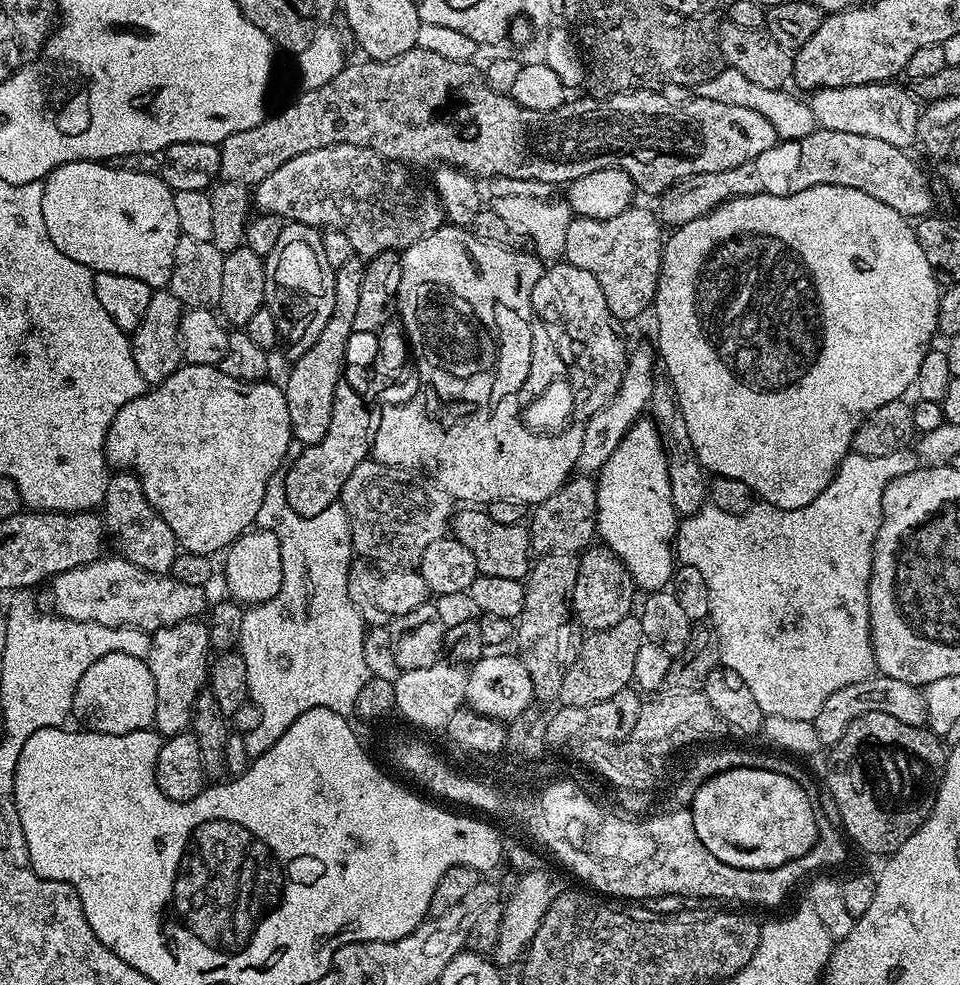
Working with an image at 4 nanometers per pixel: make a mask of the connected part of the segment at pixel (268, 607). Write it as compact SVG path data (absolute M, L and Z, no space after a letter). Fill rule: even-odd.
M278 471L266 486L266 498L256 515L261 529L273 532L281 548L281 588L268 601L251 605L242 618L242 634L238 651L246 662L246 682L251 703L256 703L260 721L252 733L244 736L246 754L255 758L266 754L282 734L306 710L329 708L344 714L355 709L358 690L366 686L368 667L362 658L362 642L366 625L348 593L348 575L354 559L352 535L346 510L338 502L317 516L300 516L284 497L284 472Z

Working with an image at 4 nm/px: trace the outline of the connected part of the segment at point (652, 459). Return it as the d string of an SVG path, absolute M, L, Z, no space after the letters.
M641 418L630 426L622 442L618 442L614 454L610 454L610 458L606 458L606 462L600 467L595 481L596 530L603 547L610 549L630 570L637 589L645 593L663 589L671 581L674 571L674 541L678 517L670 498L670 474L664 453L664 440L660 437L657 421Z

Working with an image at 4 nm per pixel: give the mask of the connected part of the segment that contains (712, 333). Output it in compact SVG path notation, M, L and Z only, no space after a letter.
M814 186L789 196L758 194L757 196L743 196L742 198L728 200L724 204L719 204L713 212L708 212L702 218L694 218L694 222L686 222L681 228L675 229L671 235L664 242L658 290L654 301L654 313L656 312L654 348L658 353L659 363L663 367L664 364L668 367L669 377L667 376L667 379L676 392L676 400L680 403L682 418L686 418L686 430L690 430L690 442L694 446L696 457L700 460L702 467L713 477L724 477L728 480L737 480L744 483L752 489L753 493L763 503L772 504L775 508L785 508L786 510L798 510L802 506L810 506L810 502L814 502L814 498L818 498L818 494L822 494L822 490L826 490L826 486L834 478L836 467L847 457L860 421L865 416L869 416L874 410L878 410L878 406L886 406L886 402L901 399L905 395L904 391L907 388L909 391L915 385L918 366L922 366L925 349L931 345L928 343L931 342L932 335L937 335L942 284L936 272L930 266L930 262L926 262L926 254L922 254L922 246L916 237L915 227L898 210L886 206L886 202L878 202L878 198L870 198L870 194L862 194L862 190L854 190L846 186Z

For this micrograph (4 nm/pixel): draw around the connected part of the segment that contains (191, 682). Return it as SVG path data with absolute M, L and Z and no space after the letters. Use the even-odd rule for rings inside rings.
M199 619L183 620L151 633L152 641L146 661L154 676L157 704L152 723L164 738L176 736L191 725L195 700L205 691L210 667L208 624Z

